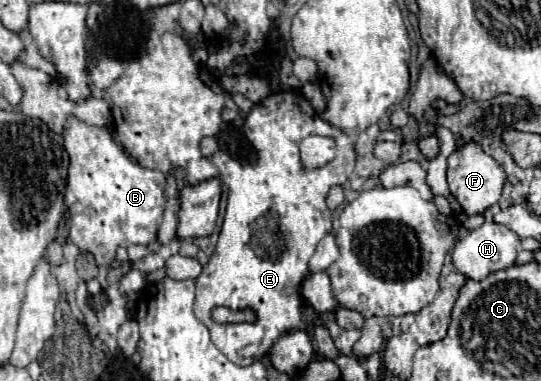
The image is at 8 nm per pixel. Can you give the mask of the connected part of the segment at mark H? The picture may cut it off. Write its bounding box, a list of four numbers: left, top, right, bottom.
[451,222,519,280]

